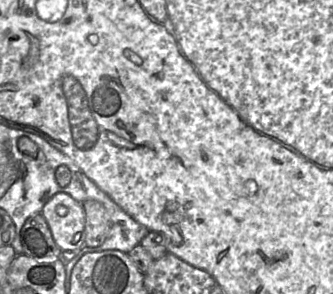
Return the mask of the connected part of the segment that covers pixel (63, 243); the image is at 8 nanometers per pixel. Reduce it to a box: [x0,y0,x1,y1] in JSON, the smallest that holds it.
[41,193,85,251]

